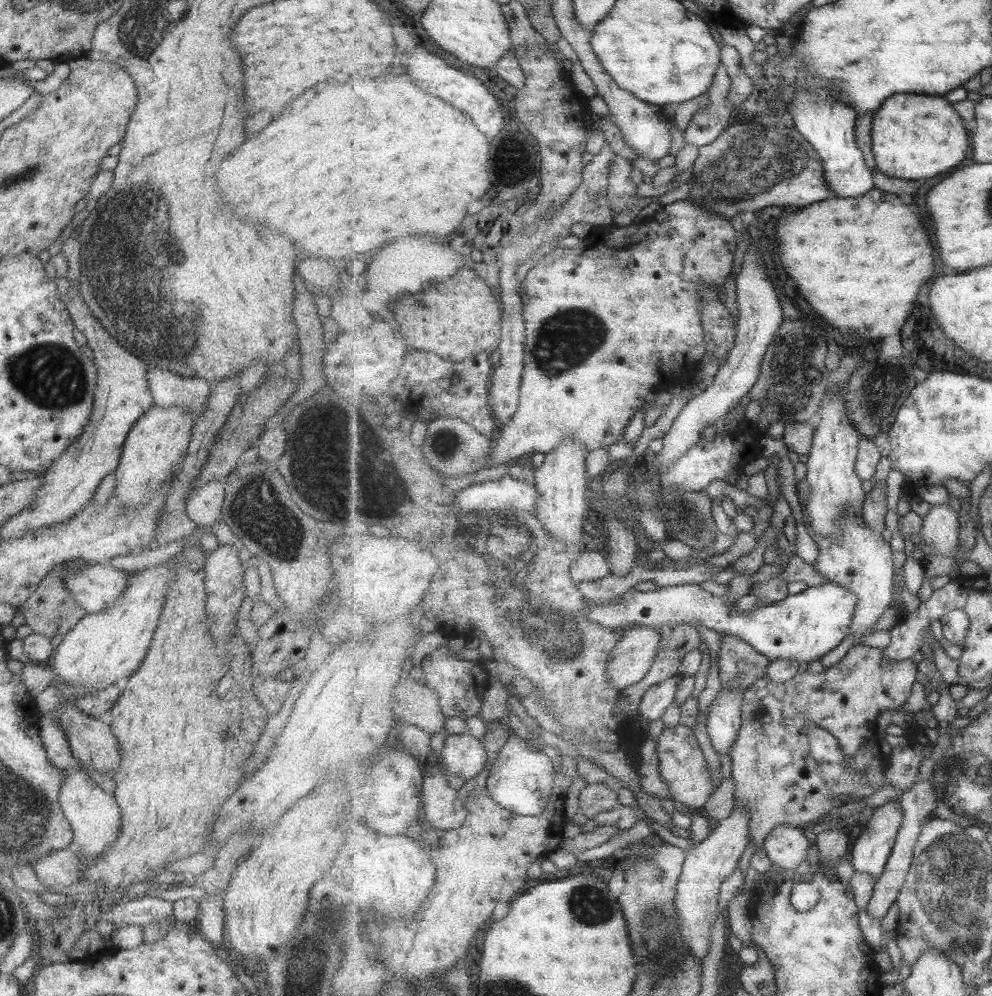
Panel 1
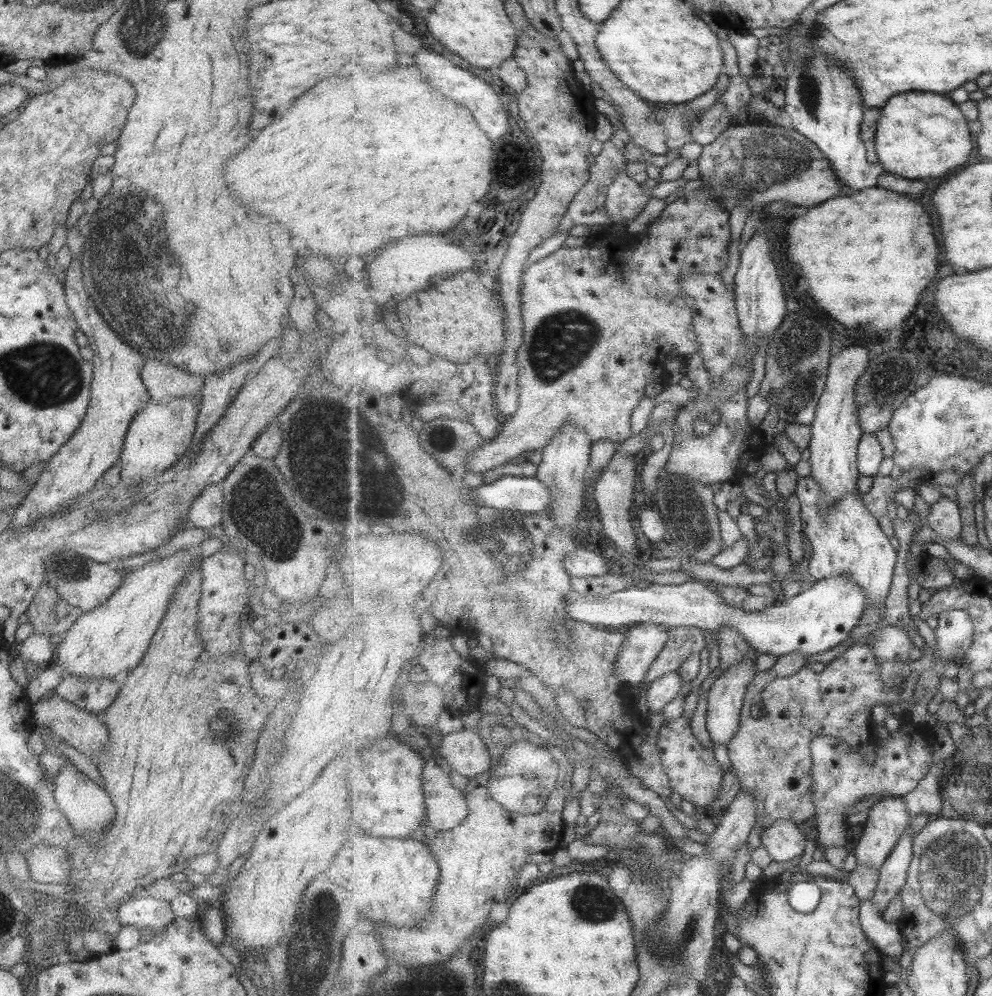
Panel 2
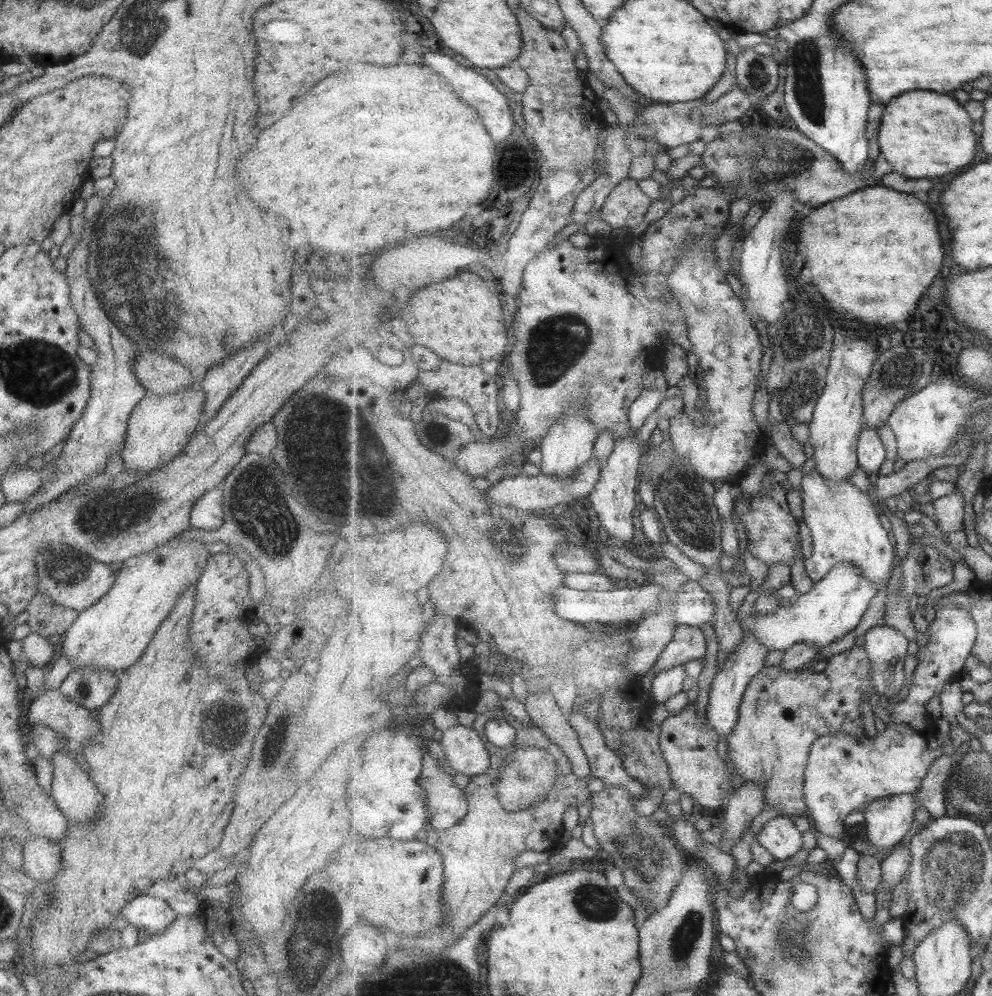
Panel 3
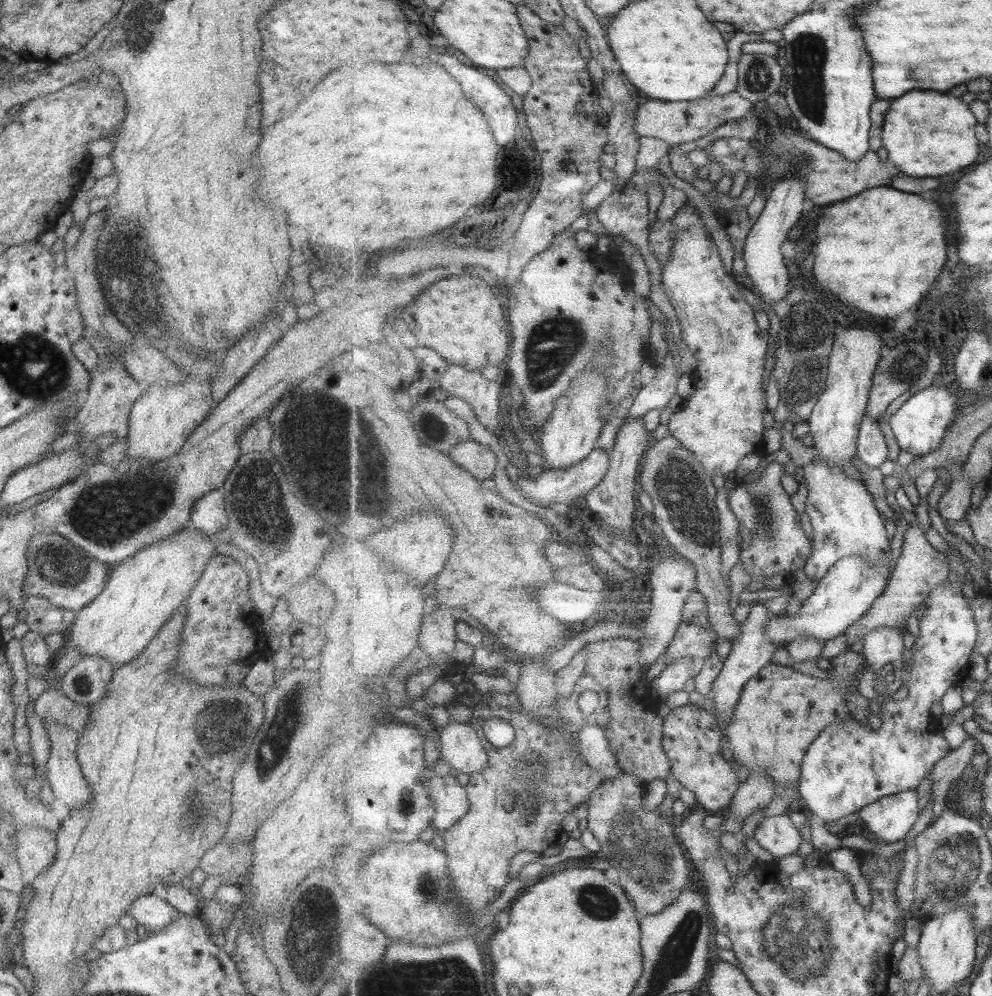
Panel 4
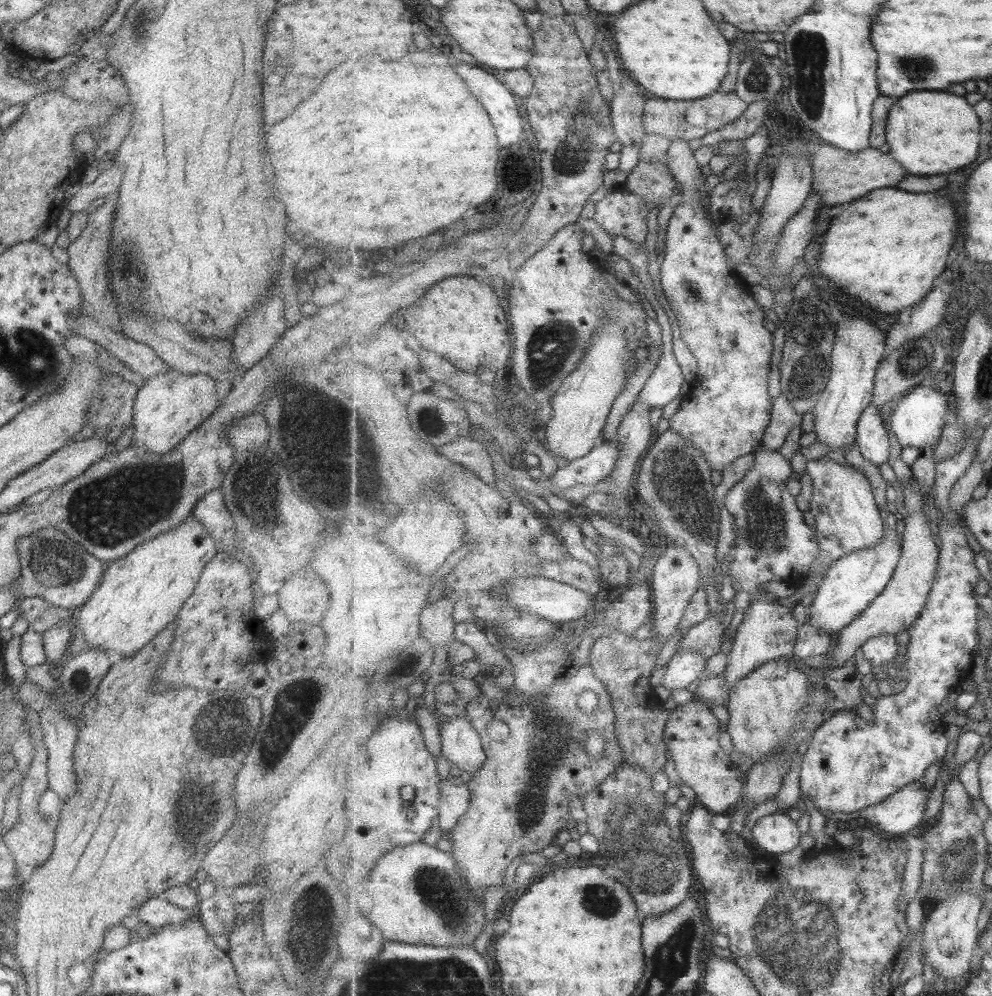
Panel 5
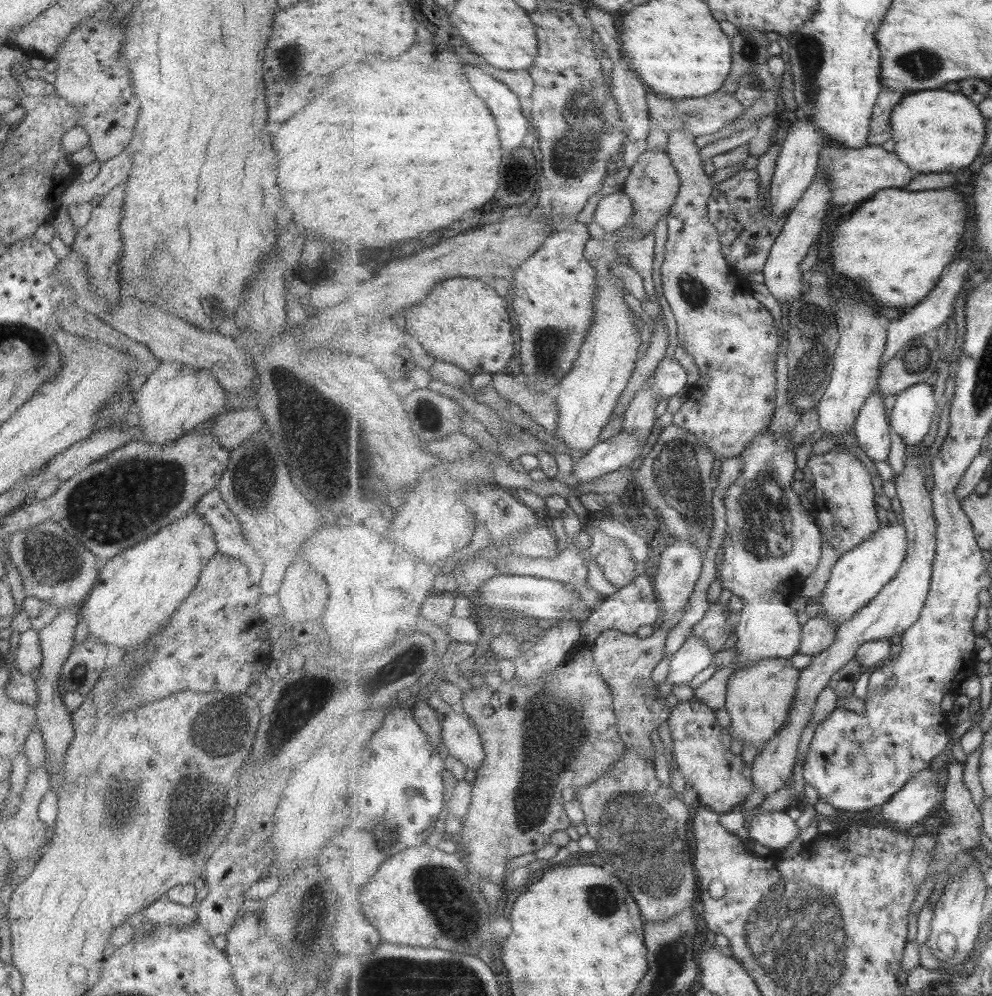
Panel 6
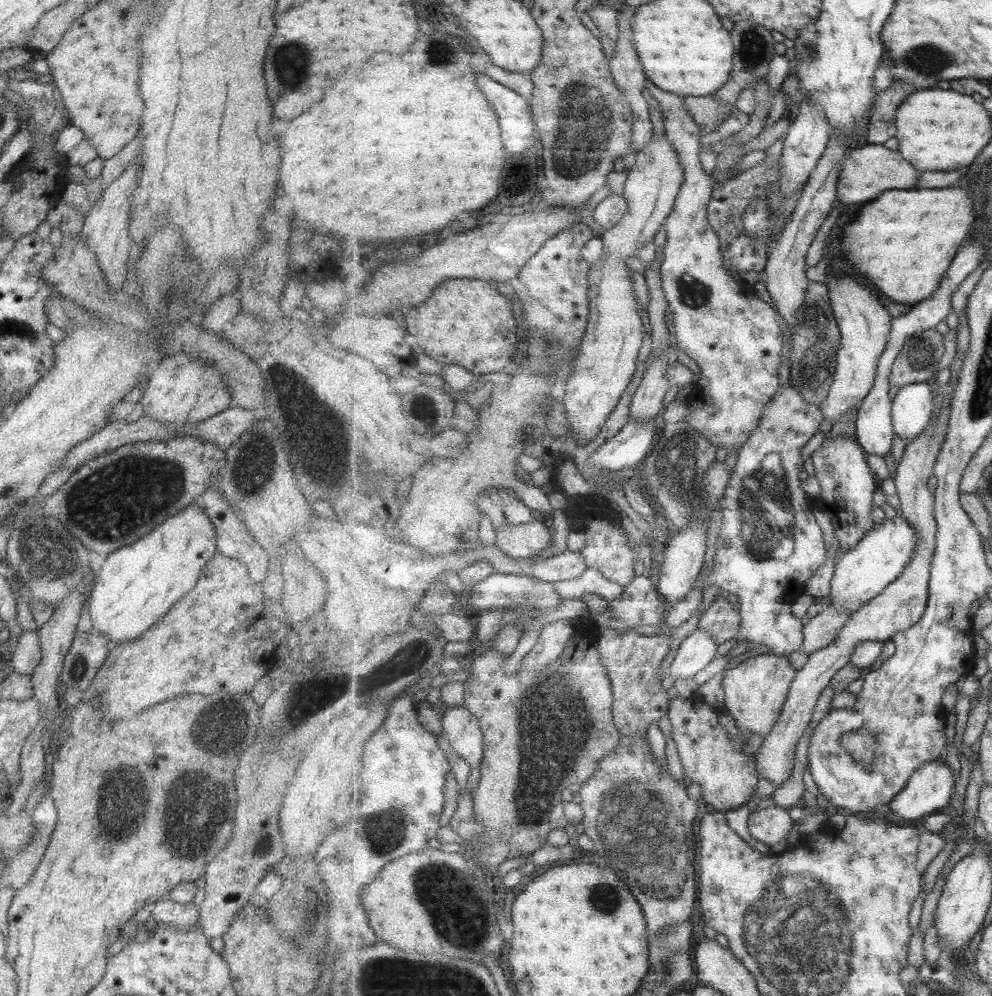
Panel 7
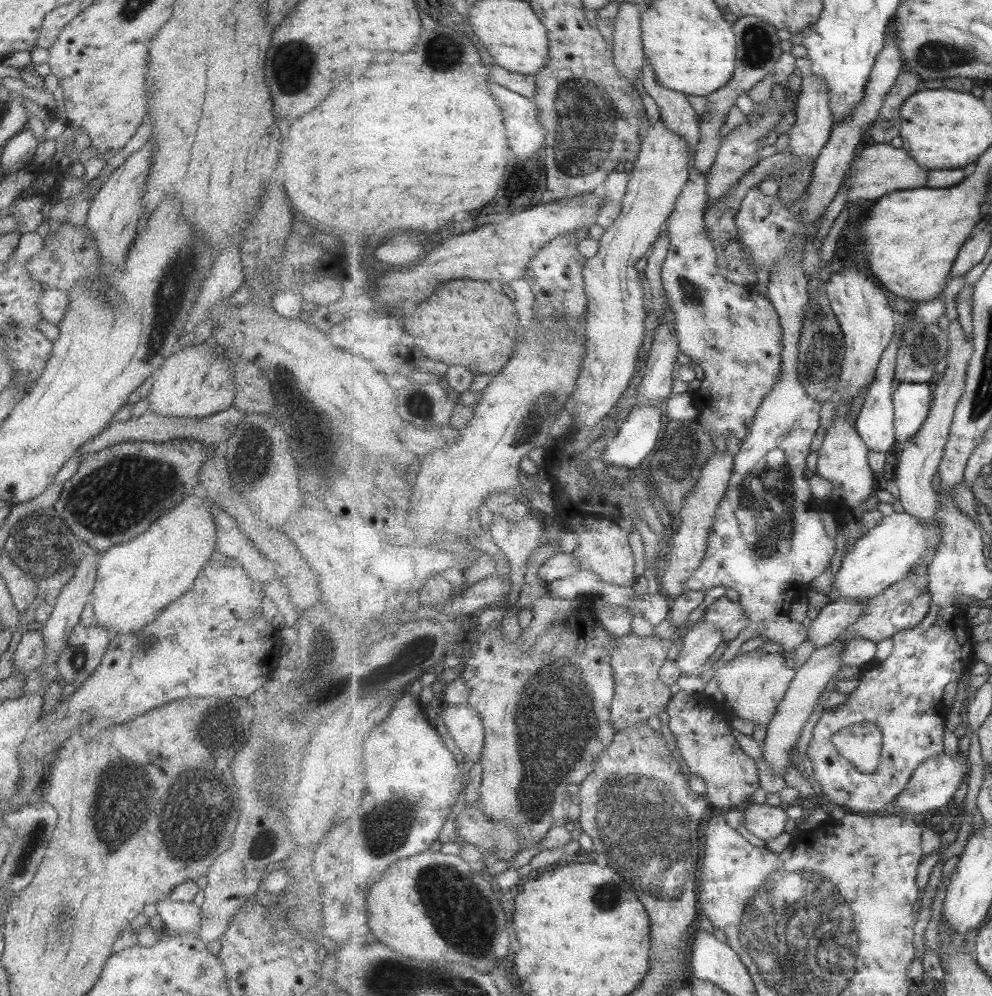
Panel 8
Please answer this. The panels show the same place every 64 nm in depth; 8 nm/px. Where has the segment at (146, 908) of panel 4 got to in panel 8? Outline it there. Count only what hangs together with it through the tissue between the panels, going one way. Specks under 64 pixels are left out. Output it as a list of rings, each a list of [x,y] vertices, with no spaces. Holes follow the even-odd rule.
[[[162,899],[157,902],[157,914],[163,926],[172,933],[187,935],[199,932],[201,911],[193,901],[175,902]]]

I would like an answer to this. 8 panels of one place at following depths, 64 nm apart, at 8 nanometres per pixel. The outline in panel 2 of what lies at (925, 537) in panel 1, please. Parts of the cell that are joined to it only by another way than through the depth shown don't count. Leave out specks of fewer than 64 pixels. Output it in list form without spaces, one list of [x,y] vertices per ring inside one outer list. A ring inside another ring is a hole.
[[[942,497],[930,508],[930,515],[927,517],[929,528],[947,540],[959,539],[963,530],[961,510],[958,502]]]

